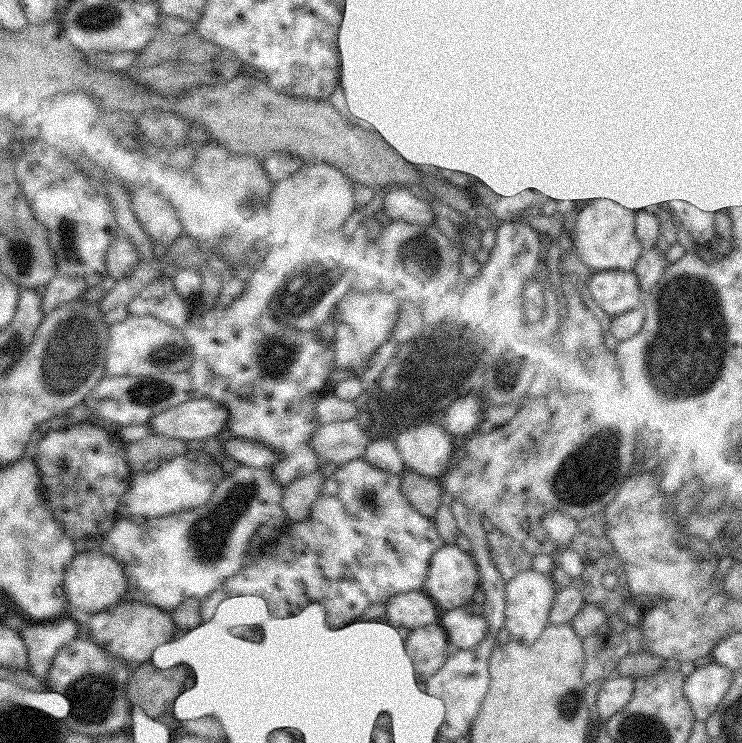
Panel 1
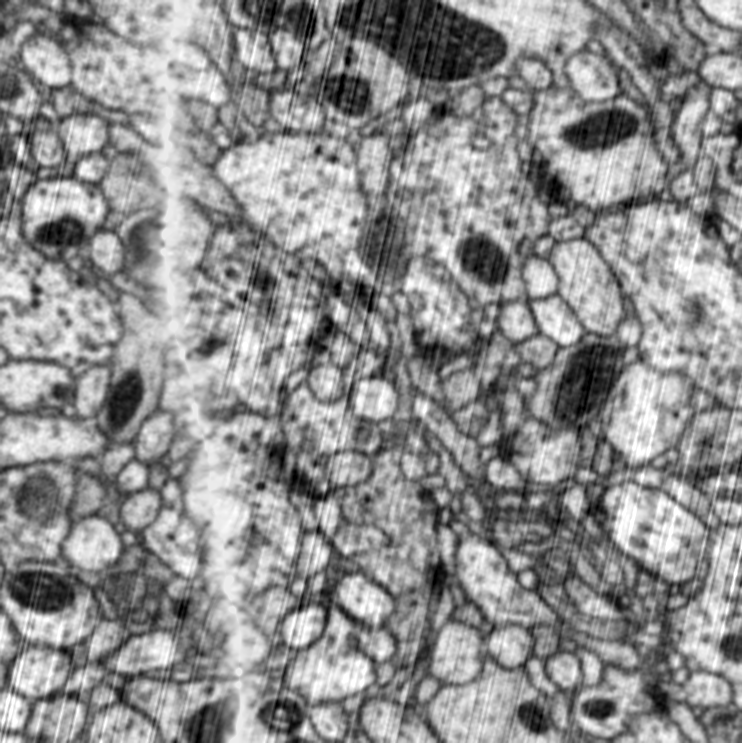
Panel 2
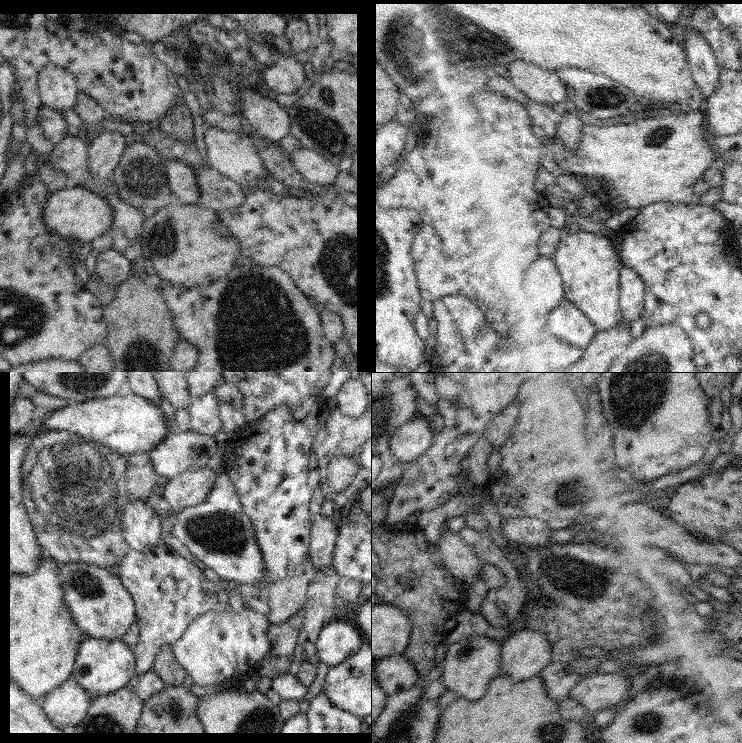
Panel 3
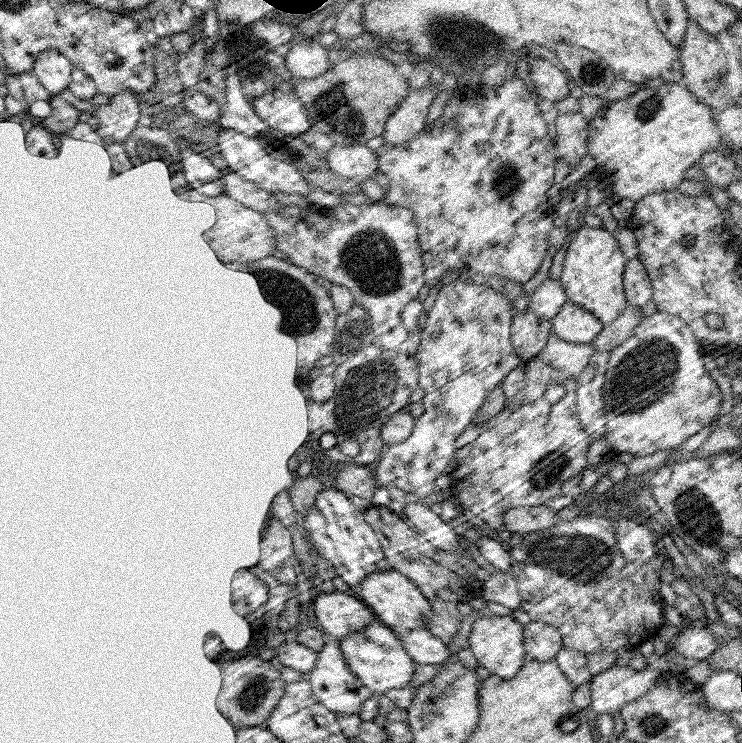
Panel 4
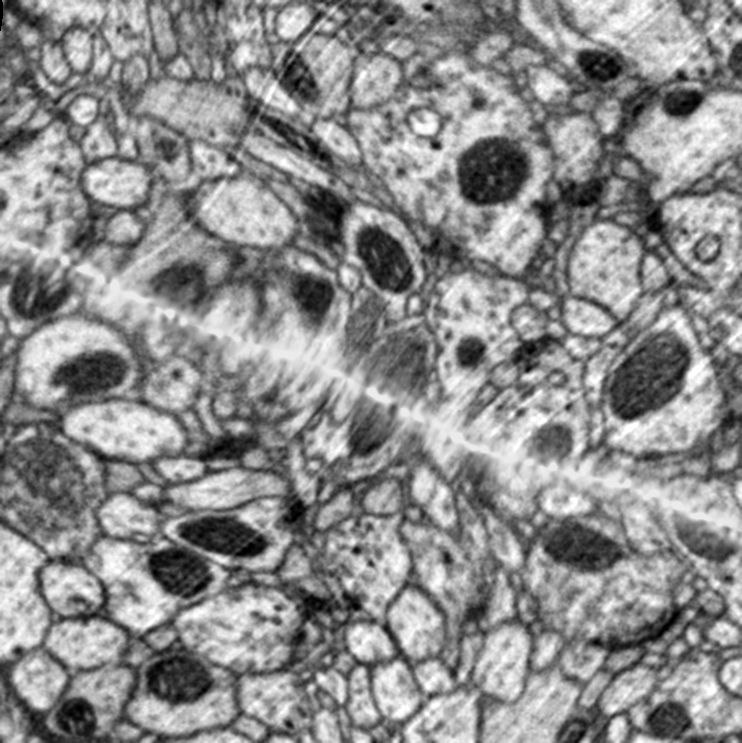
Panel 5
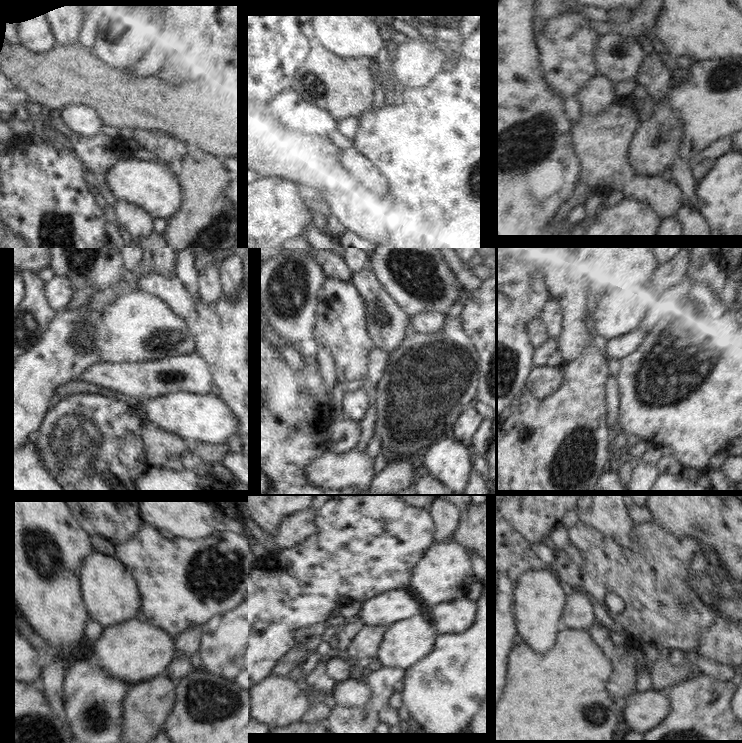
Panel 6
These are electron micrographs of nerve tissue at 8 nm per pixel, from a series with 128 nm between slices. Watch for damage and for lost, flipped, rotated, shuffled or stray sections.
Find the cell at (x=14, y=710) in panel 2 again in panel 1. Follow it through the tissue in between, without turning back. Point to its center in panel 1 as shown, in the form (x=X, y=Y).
(x=88, y=685)

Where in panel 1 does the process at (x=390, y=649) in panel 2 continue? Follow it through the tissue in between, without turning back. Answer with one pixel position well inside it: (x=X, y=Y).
(x=466, y=627)

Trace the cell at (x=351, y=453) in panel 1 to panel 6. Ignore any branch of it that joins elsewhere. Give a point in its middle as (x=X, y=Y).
(x=337, y=472)

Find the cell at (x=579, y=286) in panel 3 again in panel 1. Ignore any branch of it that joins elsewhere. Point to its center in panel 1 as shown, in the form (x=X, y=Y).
(x=606, y=236)

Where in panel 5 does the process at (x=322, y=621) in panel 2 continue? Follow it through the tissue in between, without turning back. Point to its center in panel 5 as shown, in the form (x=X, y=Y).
(x=364, y=644)

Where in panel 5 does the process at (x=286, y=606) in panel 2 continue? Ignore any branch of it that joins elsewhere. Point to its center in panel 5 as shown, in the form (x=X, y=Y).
(x=297, y=567)

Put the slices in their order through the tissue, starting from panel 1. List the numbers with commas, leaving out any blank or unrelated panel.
1, 6, 5, 4, 3, 2

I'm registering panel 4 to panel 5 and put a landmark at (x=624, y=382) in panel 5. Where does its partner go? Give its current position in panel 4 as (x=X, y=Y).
(x=626, y=380)

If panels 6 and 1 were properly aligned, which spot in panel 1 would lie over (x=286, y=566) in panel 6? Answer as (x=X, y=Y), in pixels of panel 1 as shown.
(x=297, y=552)

